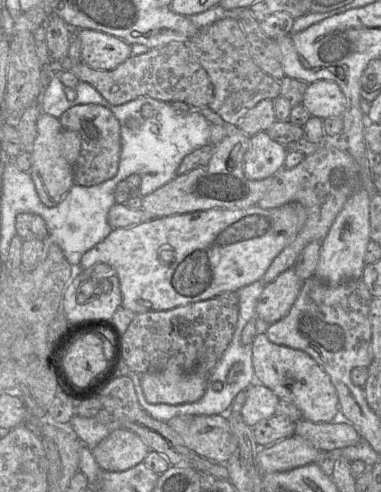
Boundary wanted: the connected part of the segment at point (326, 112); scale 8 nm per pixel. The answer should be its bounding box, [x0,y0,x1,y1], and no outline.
[301,80,345,119]

